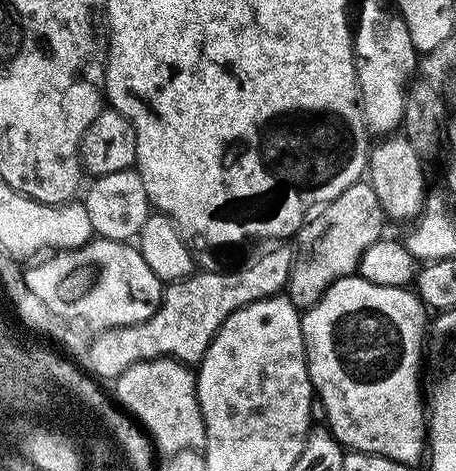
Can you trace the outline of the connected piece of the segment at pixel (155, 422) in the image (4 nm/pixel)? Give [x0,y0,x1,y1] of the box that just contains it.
[115,358,205,455]

